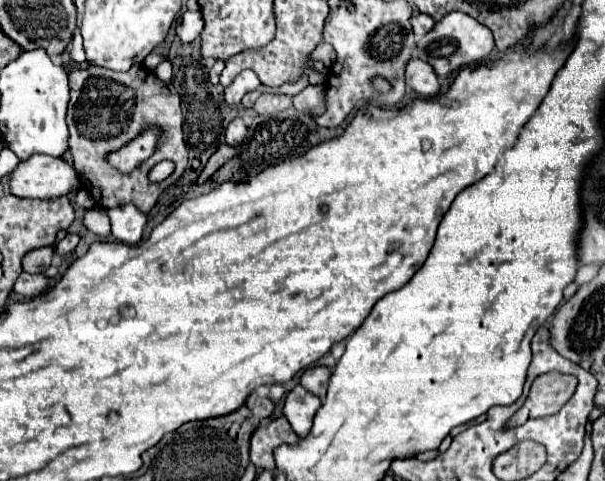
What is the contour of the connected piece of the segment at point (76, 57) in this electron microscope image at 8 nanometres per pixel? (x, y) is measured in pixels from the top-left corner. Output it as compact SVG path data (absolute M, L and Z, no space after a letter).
M76 30L76 34L74 34L74 40L72 40L72 44L70 44L68 54L70 54L70 62L72 62L72 64L82 64L82 62L86 60L84 50L82 50L82 36L80 36L78 30Z

